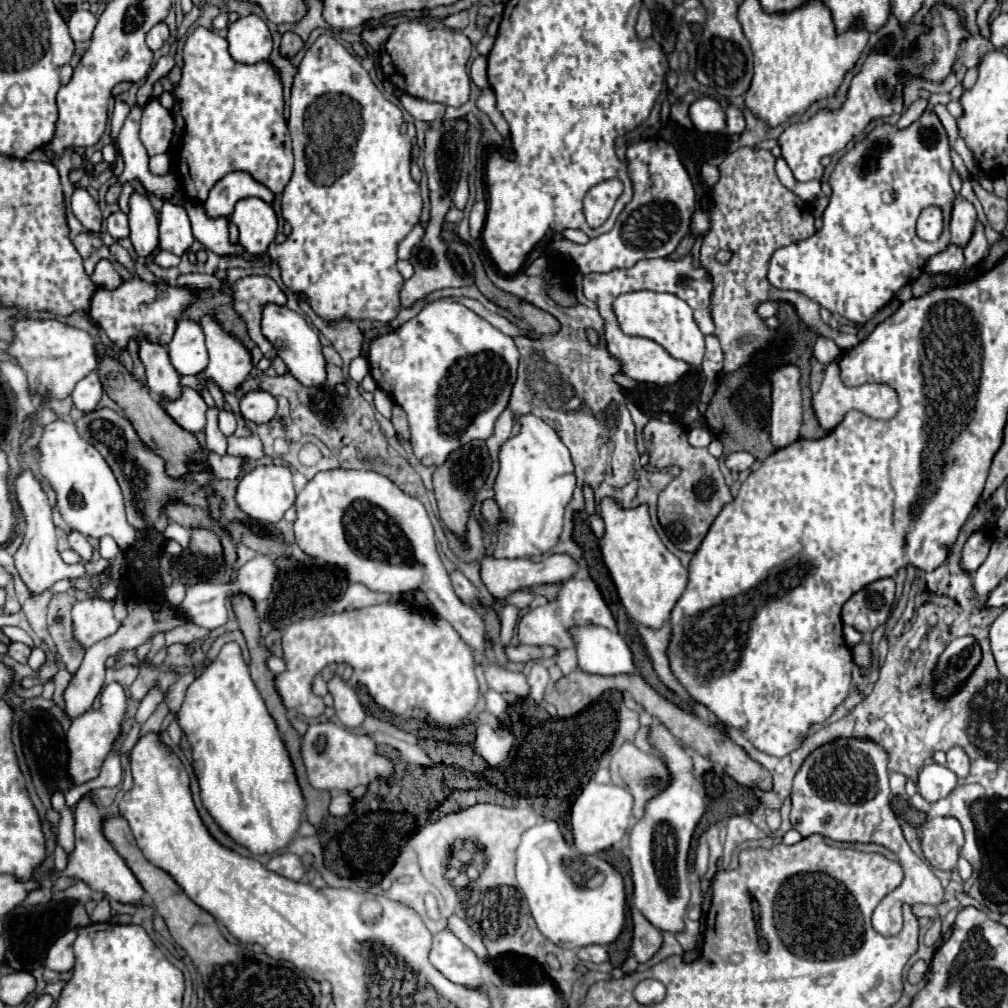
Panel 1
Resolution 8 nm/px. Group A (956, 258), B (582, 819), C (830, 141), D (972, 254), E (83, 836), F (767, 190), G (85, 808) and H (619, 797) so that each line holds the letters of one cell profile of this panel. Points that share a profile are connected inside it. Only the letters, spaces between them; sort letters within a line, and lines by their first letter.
A
B H
C
D
E G
F

